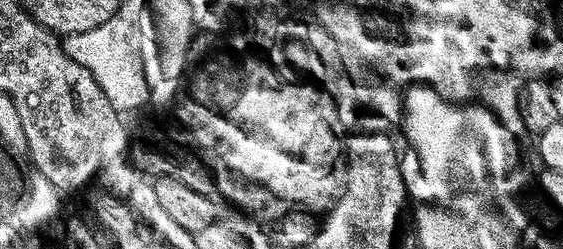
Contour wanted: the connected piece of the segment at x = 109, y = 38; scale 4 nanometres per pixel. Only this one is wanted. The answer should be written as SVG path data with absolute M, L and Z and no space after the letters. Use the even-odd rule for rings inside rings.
M110 20L95 29L66 36L62 40L65 53L79 65L84 65L93 79L100 85L102 92L109 97L109 103L116 111L128 113L141 108L149 99L151 86L144 72L134 73L141 61L139 45L141 32L139 23L111 23Z

